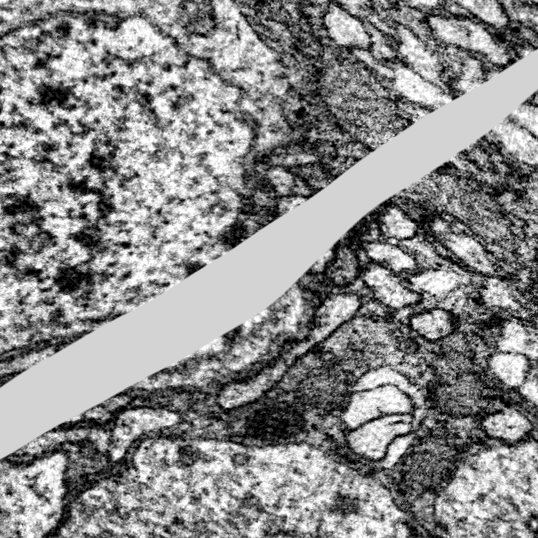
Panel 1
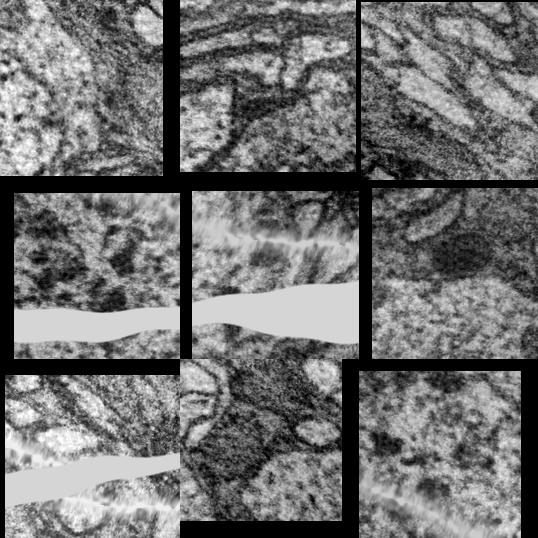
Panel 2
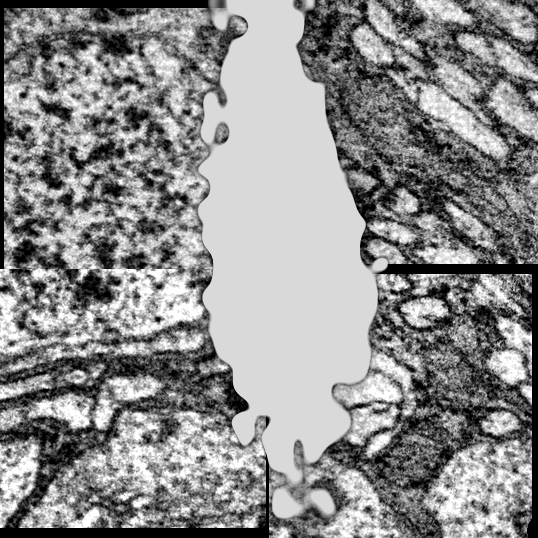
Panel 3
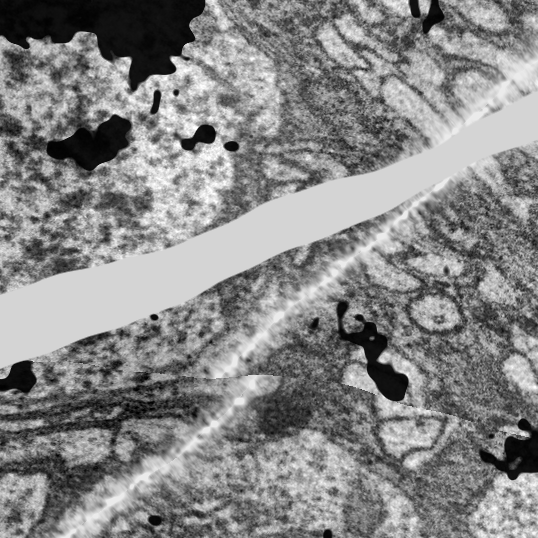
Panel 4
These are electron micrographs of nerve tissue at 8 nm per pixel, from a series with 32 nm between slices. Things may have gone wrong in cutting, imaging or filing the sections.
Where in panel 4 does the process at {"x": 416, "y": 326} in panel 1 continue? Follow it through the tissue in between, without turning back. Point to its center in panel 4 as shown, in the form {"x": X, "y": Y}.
{"x": 435, "y": 313}

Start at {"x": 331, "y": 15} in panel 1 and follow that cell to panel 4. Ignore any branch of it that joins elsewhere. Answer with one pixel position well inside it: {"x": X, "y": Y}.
{"x": 337, "y": 48}

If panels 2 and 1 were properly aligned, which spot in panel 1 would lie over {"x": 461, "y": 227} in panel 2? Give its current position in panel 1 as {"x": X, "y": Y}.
{"x": 277, "y": 399}

